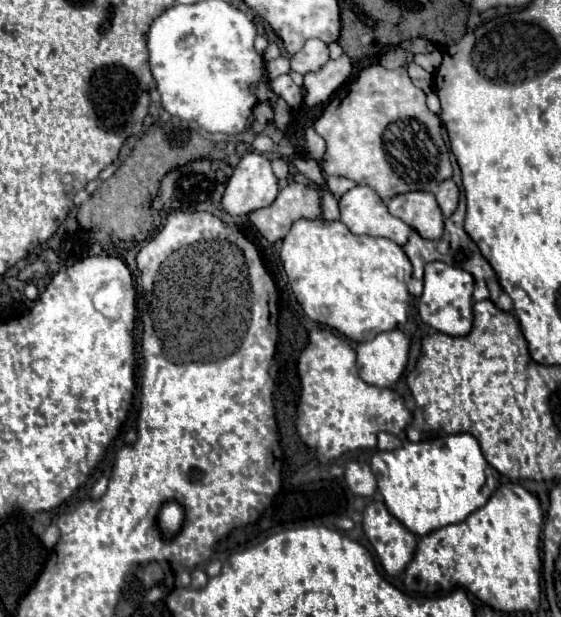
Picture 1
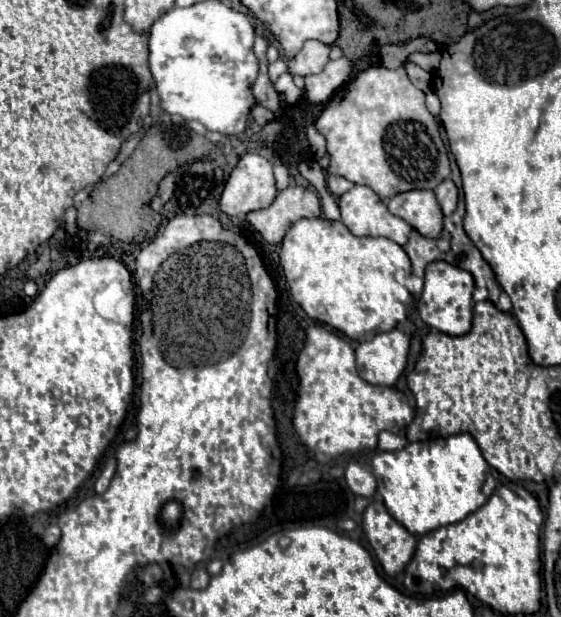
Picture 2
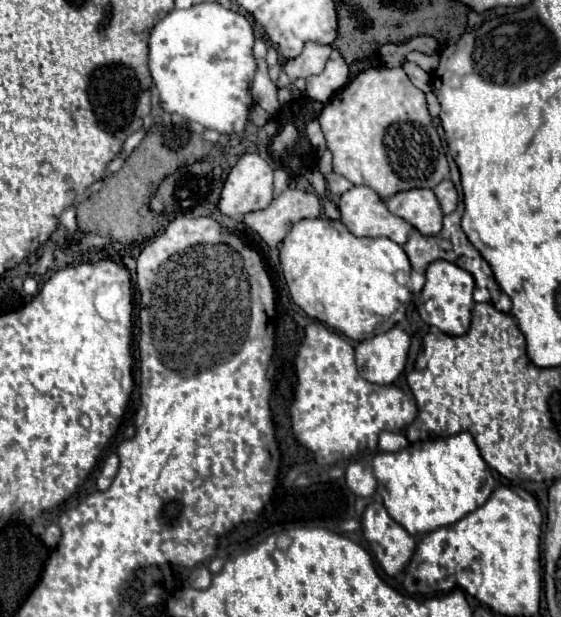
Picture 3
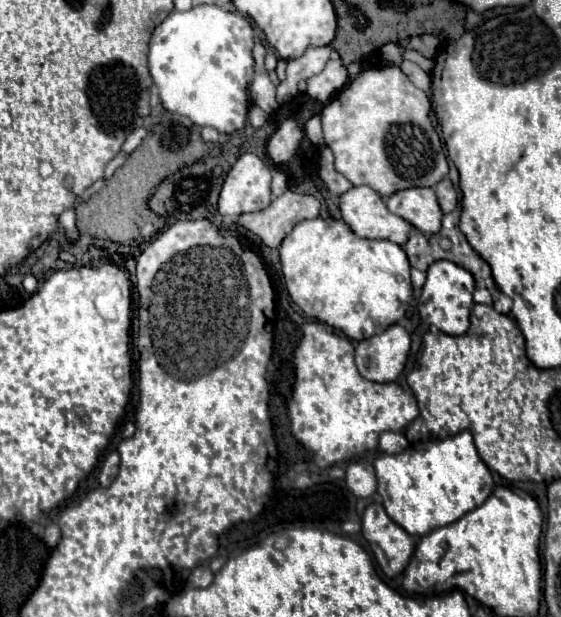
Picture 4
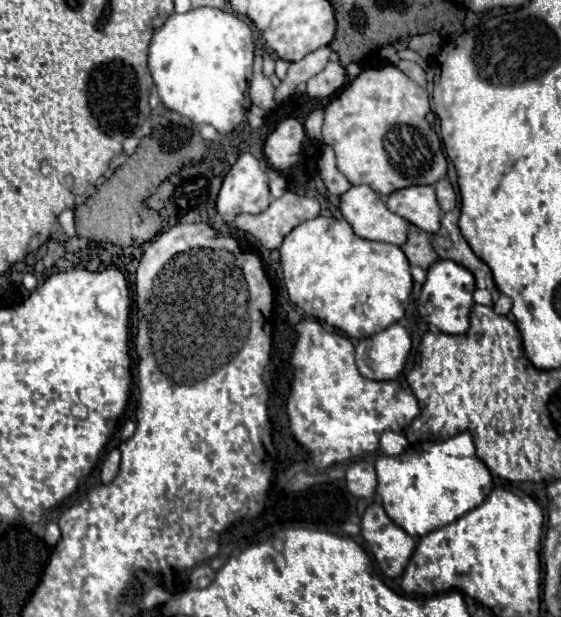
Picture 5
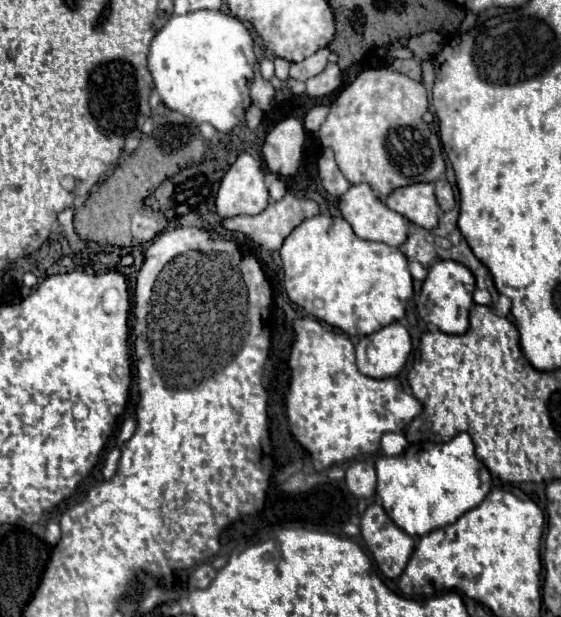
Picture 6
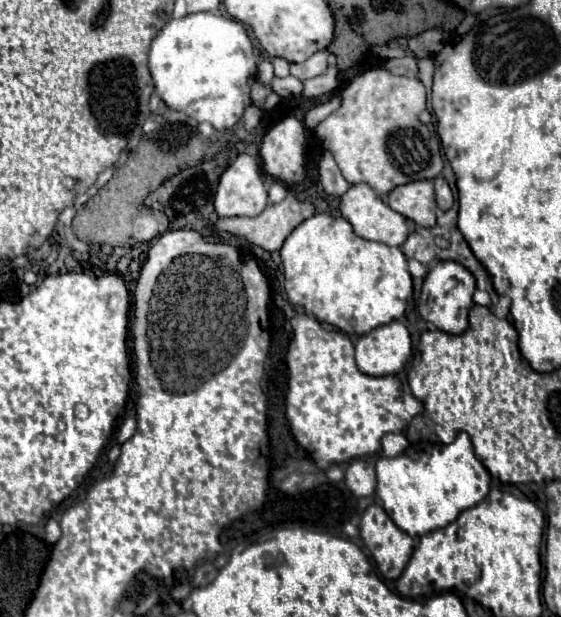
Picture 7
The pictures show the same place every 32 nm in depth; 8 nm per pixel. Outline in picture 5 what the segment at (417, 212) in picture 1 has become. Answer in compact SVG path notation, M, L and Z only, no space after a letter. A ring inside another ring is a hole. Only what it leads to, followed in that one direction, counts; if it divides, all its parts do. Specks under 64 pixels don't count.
M408 186L396 190L388 196L386 206L426 232L436 232L440 228L442 210L436 202L434 186Z

